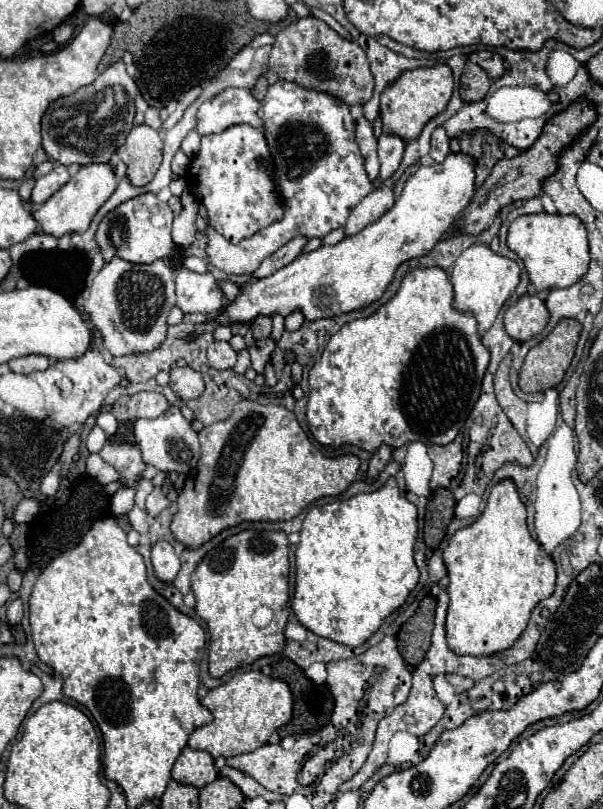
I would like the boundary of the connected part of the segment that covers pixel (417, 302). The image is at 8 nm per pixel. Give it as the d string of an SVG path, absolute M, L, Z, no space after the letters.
M426 268L426 270L410 270L404 280L400 290L394 294L394 298L384 304L376 314L368 316L368 318L360 318L360 320L352 320L348 324L342 326L342 330L338 334L334 334L326 346L326 350L322 352L322 358L312 366L308 382L310 382L310 394L308 394L308 408L306 408L306 420L308 420L308 430L310 434L316 438L318 444L322 446L330 446L330 448L338 448L344 444L350 446L358 446L366 452L376 452L382 444L388 444L392 448L400 448L408 442L432 442L432 444L450 444L458 430L462 428L464 420L468 418L472 406L476 404L478 396L480 396L480 384L484 378L484 372L488 368L490 356L488 350L482 346L480 336L478 336L478 328L476 328L476 320L472 314L466 312L458 312L452 306L454 302L454 292L452 292L452 284L446 276L446 272L442 268Z

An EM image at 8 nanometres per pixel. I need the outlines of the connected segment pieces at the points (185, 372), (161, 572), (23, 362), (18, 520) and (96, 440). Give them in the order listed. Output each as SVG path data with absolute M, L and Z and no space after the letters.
M174 366L170 370L170 388L182 398L182 400L194 400L204 392L204 380L202 376L192 368L178 368Z
M160 540L152 546L152 566L154 566L154 574L160 582L172 584L172 580L180 572L180 560L170 542Z
M24 356L24 358L10 360L8 366L16 374L32 374L36 370L48 370L50 368L50 360L46 356Z
M24 498L20 504L18 504L18 508L16 508L16 514L14 514L14 526L20 526L20 524L24 524L26 520L32 520L36 514L38 514L38 510L40 510L40 500L28 500L28 498Z
M94 426L88 434L88 440L86 440L86 446L88 446L88 452L98 452L104 444L104 430Z

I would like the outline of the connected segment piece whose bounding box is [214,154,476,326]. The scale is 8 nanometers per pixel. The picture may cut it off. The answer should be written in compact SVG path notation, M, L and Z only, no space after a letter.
M450 154L448 160L444 160L442 164L420 166L418 172L408 178L402 196L380 220L366 226L362 232L344 238L342 242L338 242L334 246L324 244L314 252L300 254L294 262L290 262L288 266L276 270L274 274L270 274L266 278L246 282L244 286L240 286L240 294L232 302L228 302L224 306L224 312L218 314L214 320L222 326L230 326L230 324L248 324L248 322L256 320L258 316L274 316L274 314L290 316L292 312L302 312L308 322L314 322L320 318L334 318L340 314L362 310L382 298L384 290L388 288L388 284L394 278L396 268L402 262L426 256L448 234L448 230L458 220L460 212L472 200L474 190L476 190L474 188L474 164L472 164L470 156Z

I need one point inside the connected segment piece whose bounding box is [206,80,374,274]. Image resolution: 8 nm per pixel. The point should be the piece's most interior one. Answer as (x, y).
(312, 135)

